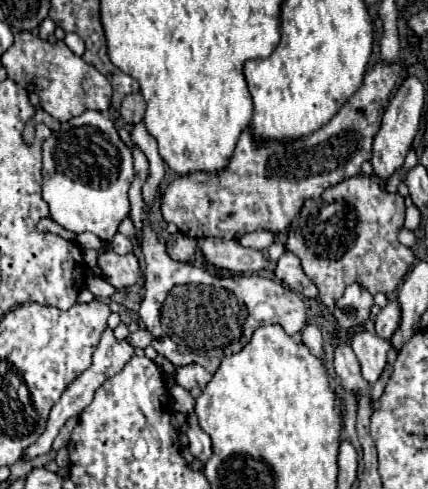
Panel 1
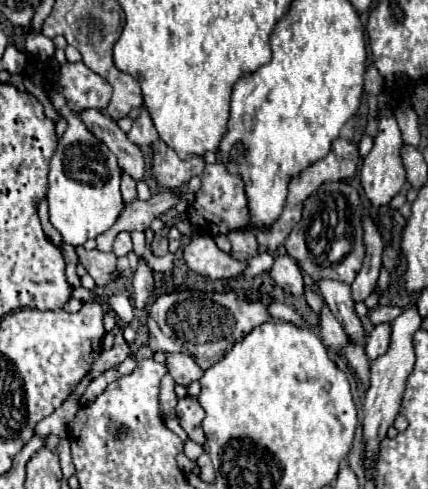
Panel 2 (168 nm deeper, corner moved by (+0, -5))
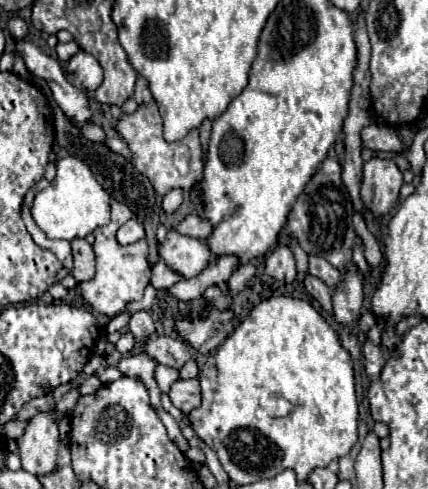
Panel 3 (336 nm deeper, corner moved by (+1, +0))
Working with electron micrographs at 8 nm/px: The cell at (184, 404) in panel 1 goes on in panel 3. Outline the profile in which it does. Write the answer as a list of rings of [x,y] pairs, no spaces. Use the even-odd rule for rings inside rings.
[[[162,364],[156,366],[156,374],[154,374],[154,376],[156,376],[156,382],[158,382],[158,386],[160,386],[160,390],[162,390],[164,394],[168,394],[172,382],[176,382],[176,380],[180,378],[176,370],[172,370],[172,368],[168,368],[168,366],[162,366]]]

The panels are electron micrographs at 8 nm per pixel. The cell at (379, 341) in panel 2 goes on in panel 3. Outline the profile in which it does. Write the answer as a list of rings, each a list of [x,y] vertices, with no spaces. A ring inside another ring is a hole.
[[[366,340],[364,346],[362,346],[362,354],[364,354],[364,364],[366,364],[366,374],[372,378],[372,376],[380,376],[380,370],[386,362],[384,358],[384,352],[380,346],[376,346],[374,342]]]

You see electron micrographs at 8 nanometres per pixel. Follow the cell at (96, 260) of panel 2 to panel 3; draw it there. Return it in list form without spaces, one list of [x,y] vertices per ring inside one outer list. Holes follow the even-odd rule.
[[[76,238],[76,240],[72,240],[72,252],[74,252],[74,270],[72,270],[72,276],[78,282],[92,280],[94,272],[96,272],[96,254],[94,254],[92,246],[86,240]]]

